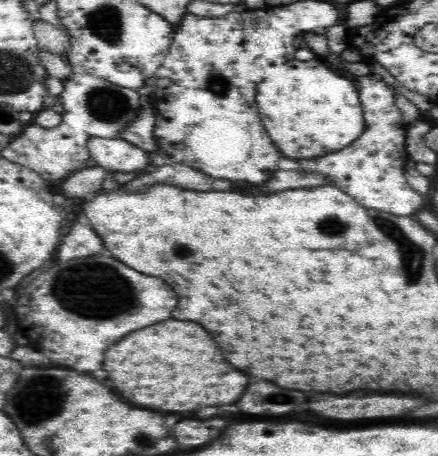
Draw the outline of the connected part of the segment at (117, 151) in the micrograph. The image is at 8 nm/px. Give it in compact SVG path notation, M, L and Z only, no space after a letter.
M91 137L87 141L87 148L95 163L107 169L109 173L114 171L139 173L150 164L148 151L135 147L121 137L117 139Z

